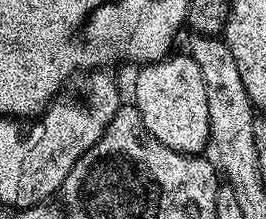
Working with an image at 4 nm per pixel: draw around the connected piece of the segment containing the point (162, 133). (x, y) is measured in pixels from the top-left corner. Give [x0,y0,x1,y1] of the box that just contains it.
[132,55,210,154]

